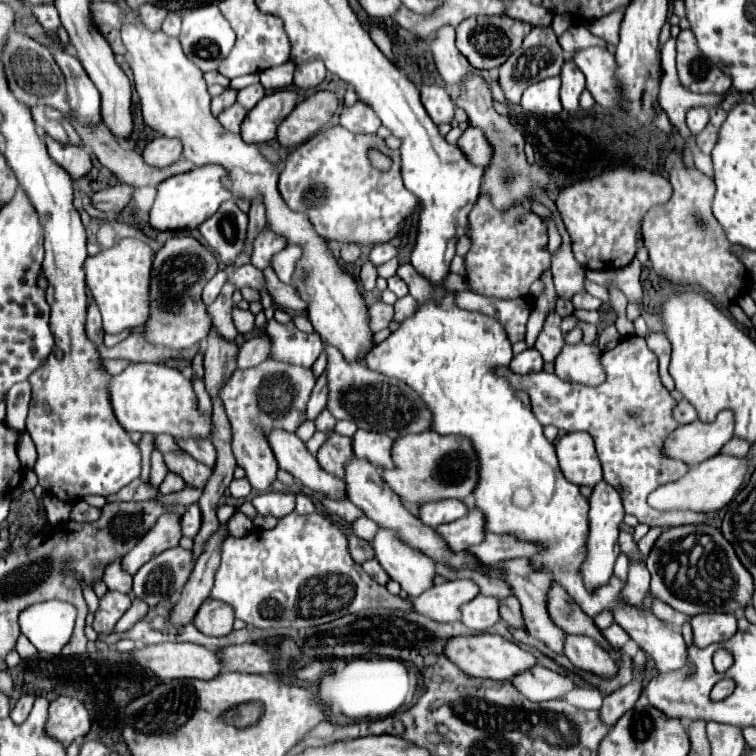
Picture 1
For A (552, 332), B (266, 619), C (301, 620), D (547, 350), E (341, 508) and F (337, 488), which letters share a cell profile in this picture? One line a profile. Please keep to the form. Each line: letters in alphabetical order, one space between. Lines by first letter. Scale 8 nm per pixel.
A D
B C
E
F

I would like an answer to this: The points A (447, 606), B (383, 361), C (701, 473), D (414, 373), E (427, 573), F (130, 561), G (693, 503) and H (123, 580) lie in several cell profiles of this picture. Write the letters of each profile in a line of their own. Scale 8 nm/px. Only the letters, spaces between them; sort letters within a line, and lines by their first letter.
A
B D
C G
E
F
H

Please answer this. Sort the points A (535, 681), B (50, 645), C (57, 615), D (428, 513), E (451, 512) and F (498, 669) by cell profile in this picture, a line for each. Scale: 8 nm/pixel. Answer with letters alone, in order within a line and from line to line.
A
B C
D E
F

